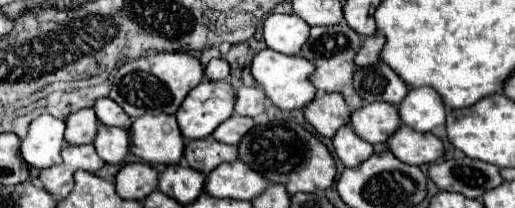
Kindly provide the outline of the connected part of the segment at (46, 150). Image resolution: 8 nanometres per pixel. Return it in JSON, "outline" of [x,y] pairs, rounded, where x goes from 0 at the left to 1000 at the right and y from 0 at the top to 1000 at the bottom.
{"outline":[[[78,553],[74,572],[66,572],[58,591],[54,659],[43,678],[43,755],[47,755],[47,774],[58,803],[70,803],[70,813],[89,813],[89,803],[101,803],[101,793],[120,784],[117,726],[128,697],[124,630],[128,630],[128,591],[120,572],[101,563],[101,553]]]}

